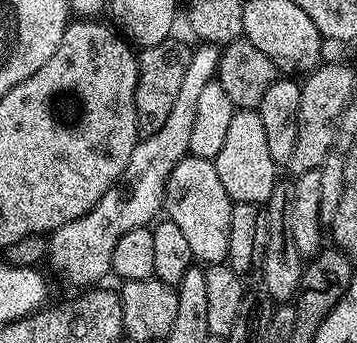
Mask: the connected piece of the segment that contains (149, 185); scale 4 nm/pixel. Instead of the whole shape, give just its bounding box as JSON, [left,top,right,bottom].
[48,44,219,288]

